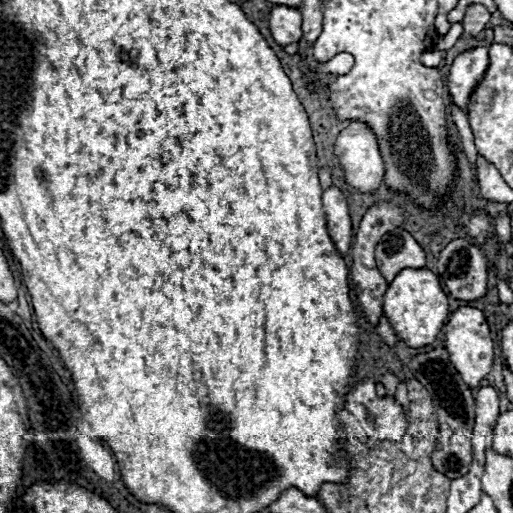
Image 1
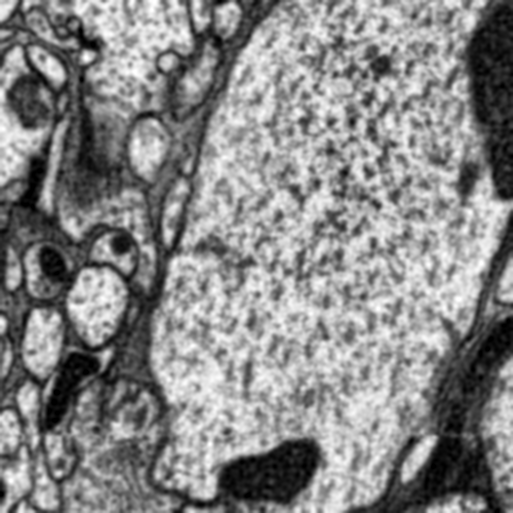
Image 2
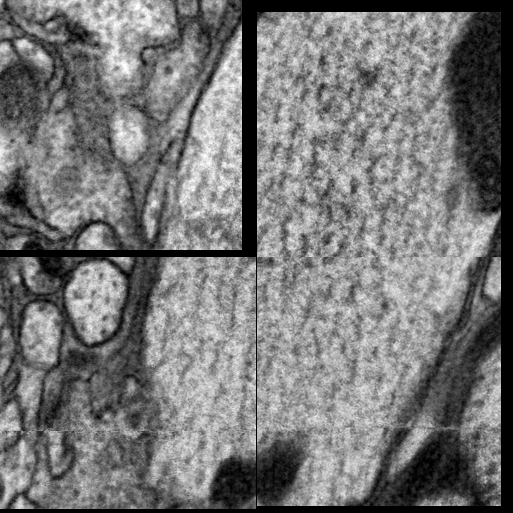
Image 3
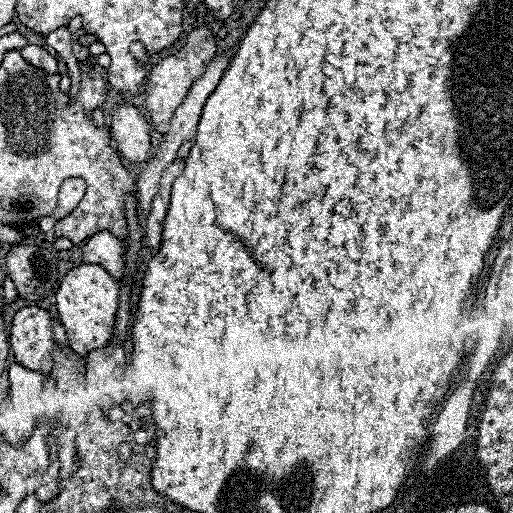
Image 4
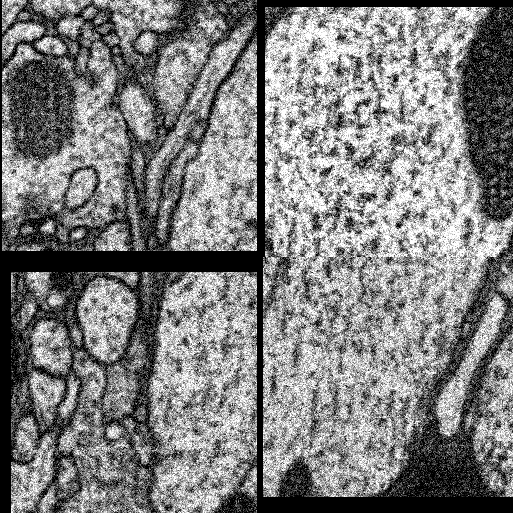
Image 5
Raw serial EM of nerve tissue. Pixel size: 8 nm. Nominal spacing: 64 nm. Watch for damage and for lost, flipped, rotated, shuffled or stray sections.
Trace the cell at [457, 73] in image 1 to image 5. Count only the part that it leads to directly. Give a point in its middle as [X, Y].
[51, 46]

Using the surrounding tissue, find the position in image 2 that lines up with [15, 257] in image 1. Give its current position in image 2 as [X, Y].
[497, 257]

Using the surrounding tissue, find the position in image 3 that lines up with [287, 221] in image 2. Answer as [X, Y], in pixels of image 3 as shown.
[274, 232]

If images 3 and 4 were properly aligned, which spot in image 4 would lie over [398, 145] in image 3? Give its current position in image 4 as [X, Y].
[402, 136]

